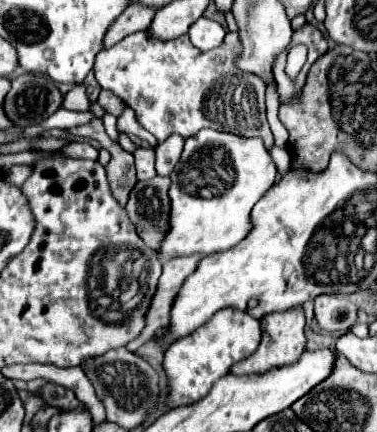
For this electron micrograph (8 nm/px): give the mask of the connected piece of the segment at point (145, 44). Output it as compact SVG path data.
M145 30L145 32L131 34L119 44L115 44L113 48L99 52L93 70L101 88L111 90L129 108L133 108L137 122L147 132L151 132L159 142L165 142L171 134L181 134L183 138L189 138L203 128L213 128L213 130L231 132L247 138L259 136L265 140L265 146L271 148L273 134L265 118L265 82L261 82L255 74L243 72L235 66L239 52L241 52L241 40L239 40L239 34L233 34L233 32L229 32L223 44L217 46L215 50L201 52L191 44L187 34L173 40L157 40L157 38L151 38L151 34Z

